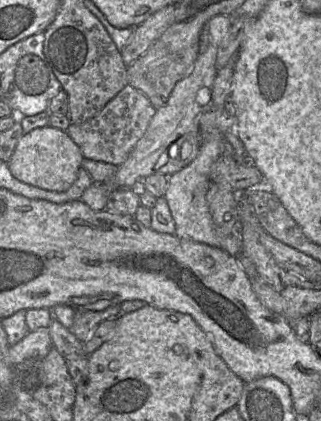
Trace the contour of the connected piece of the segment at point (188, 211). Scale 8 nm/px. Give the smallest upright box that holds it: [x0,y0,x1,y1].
[164,135,242,257]

